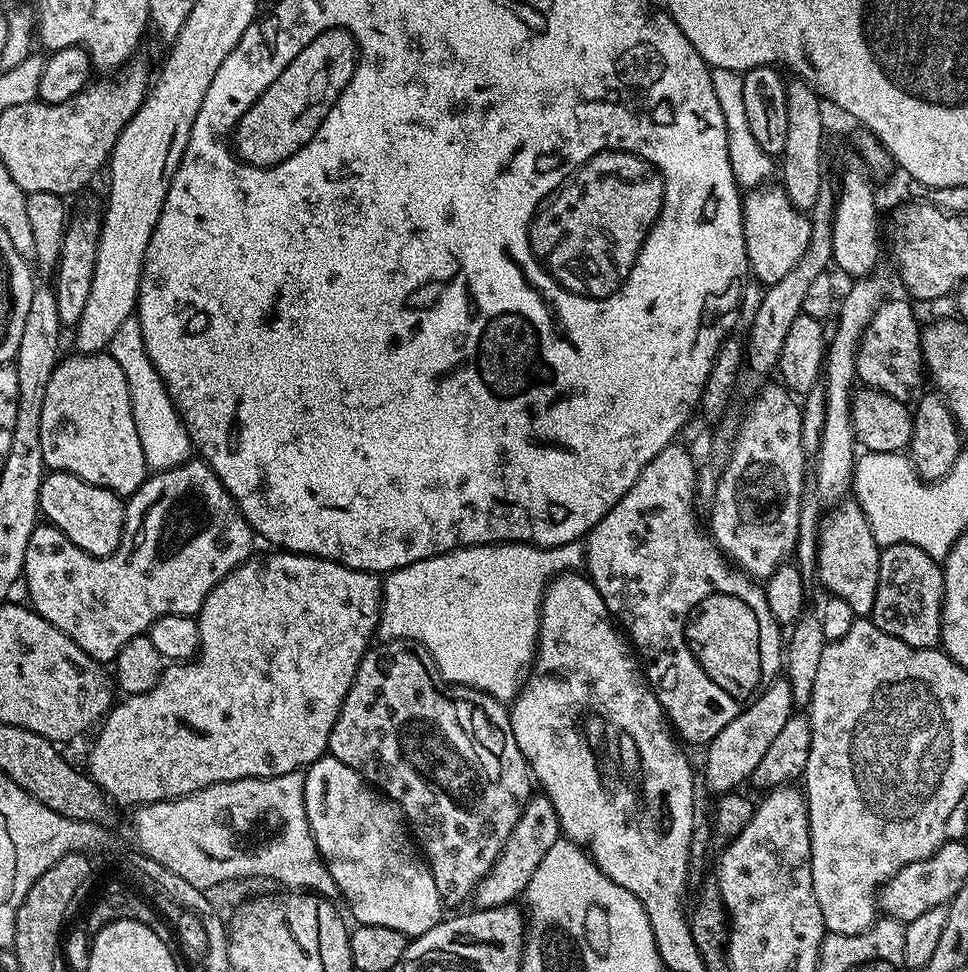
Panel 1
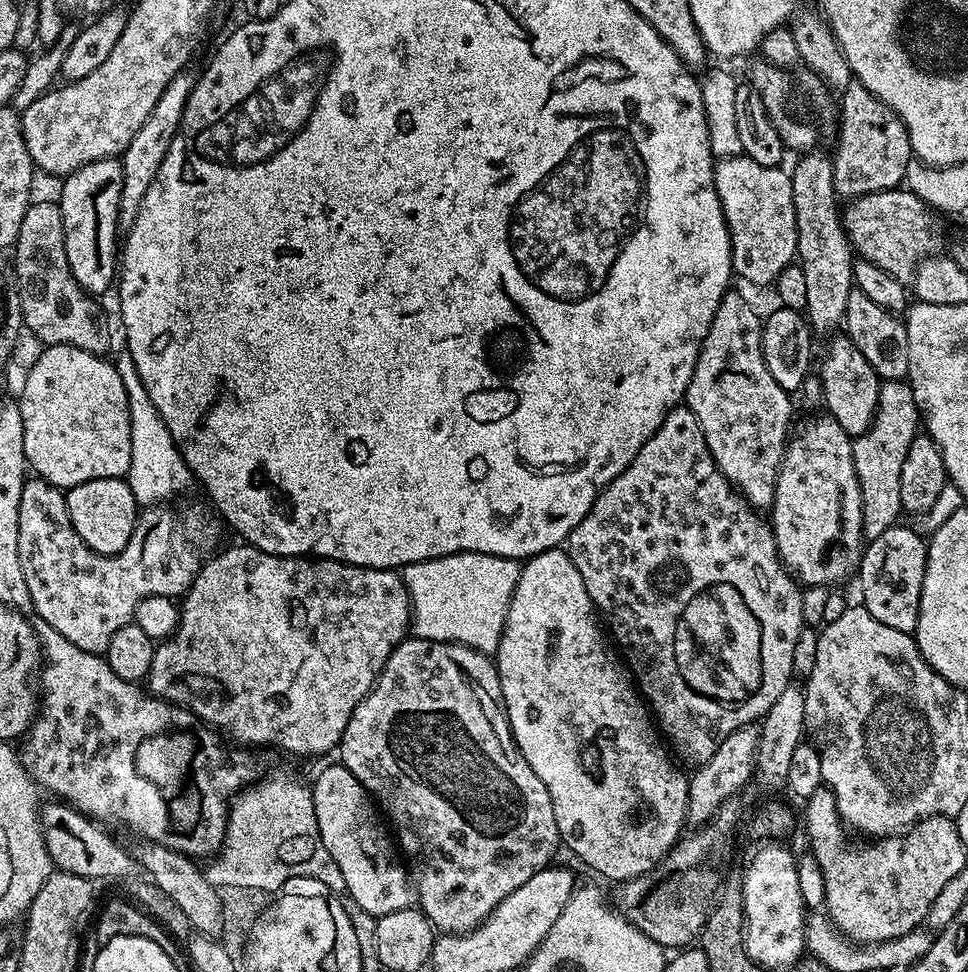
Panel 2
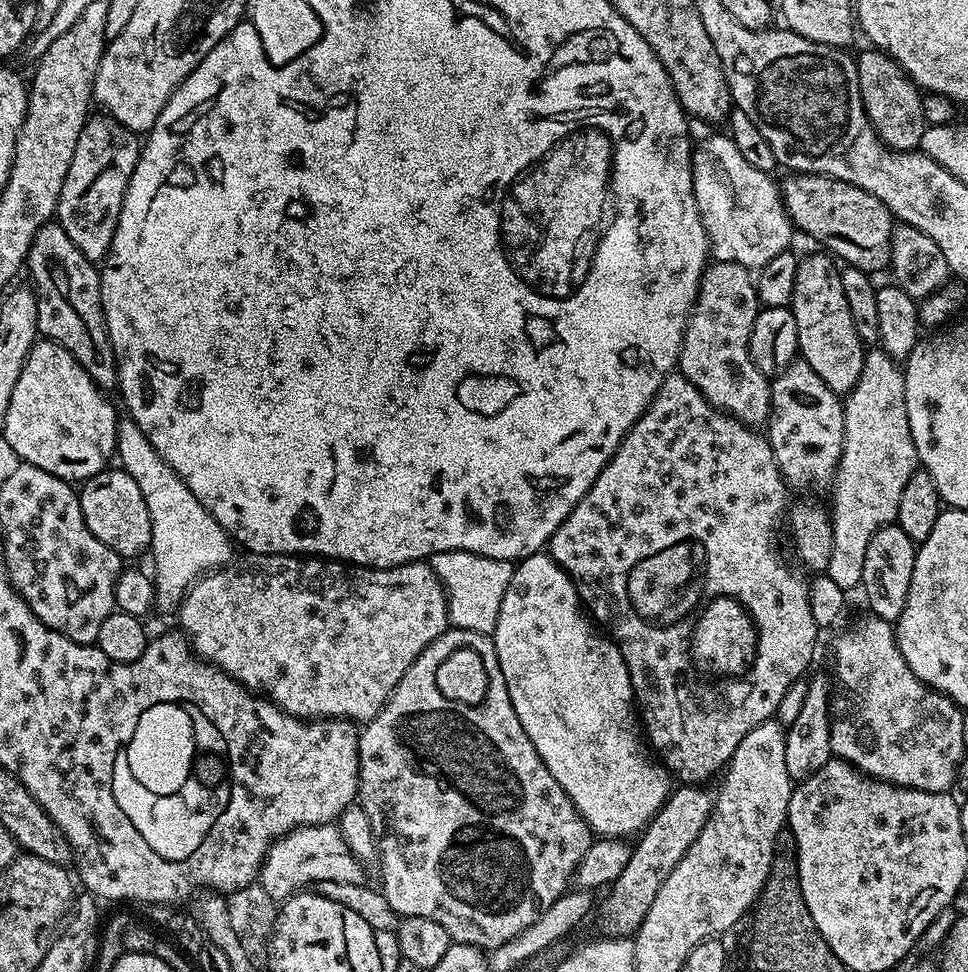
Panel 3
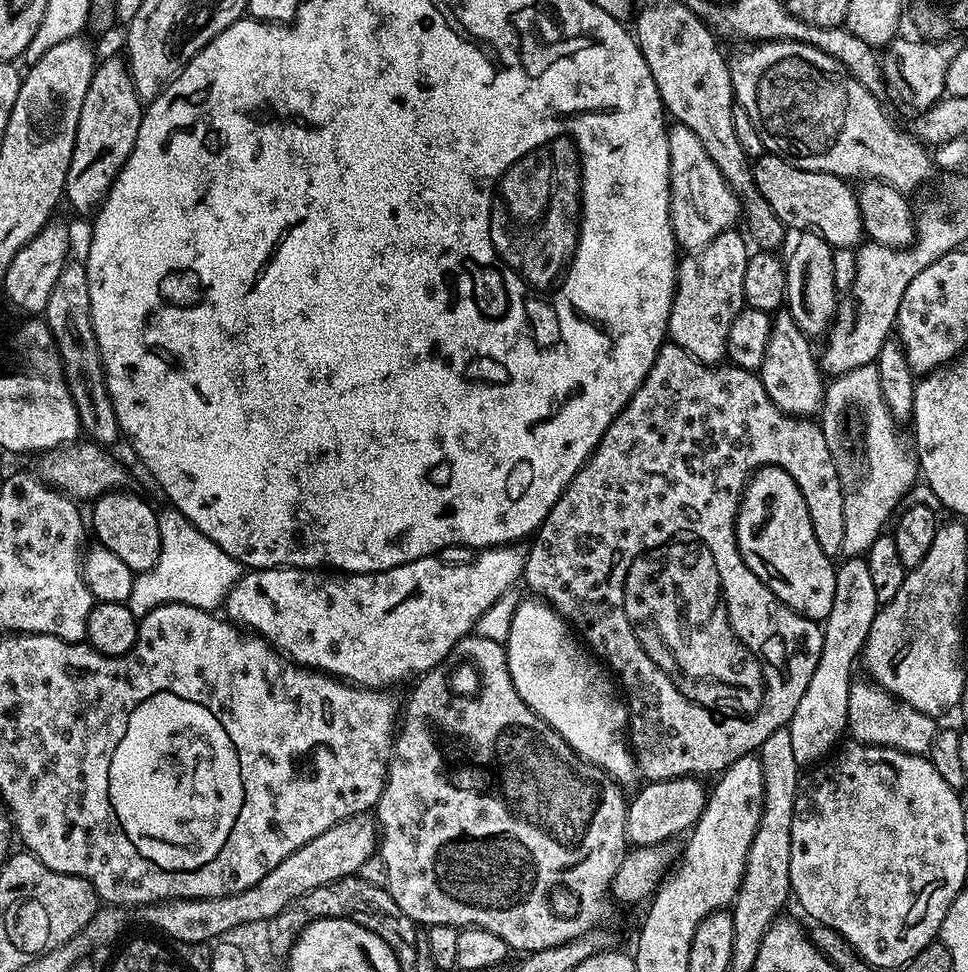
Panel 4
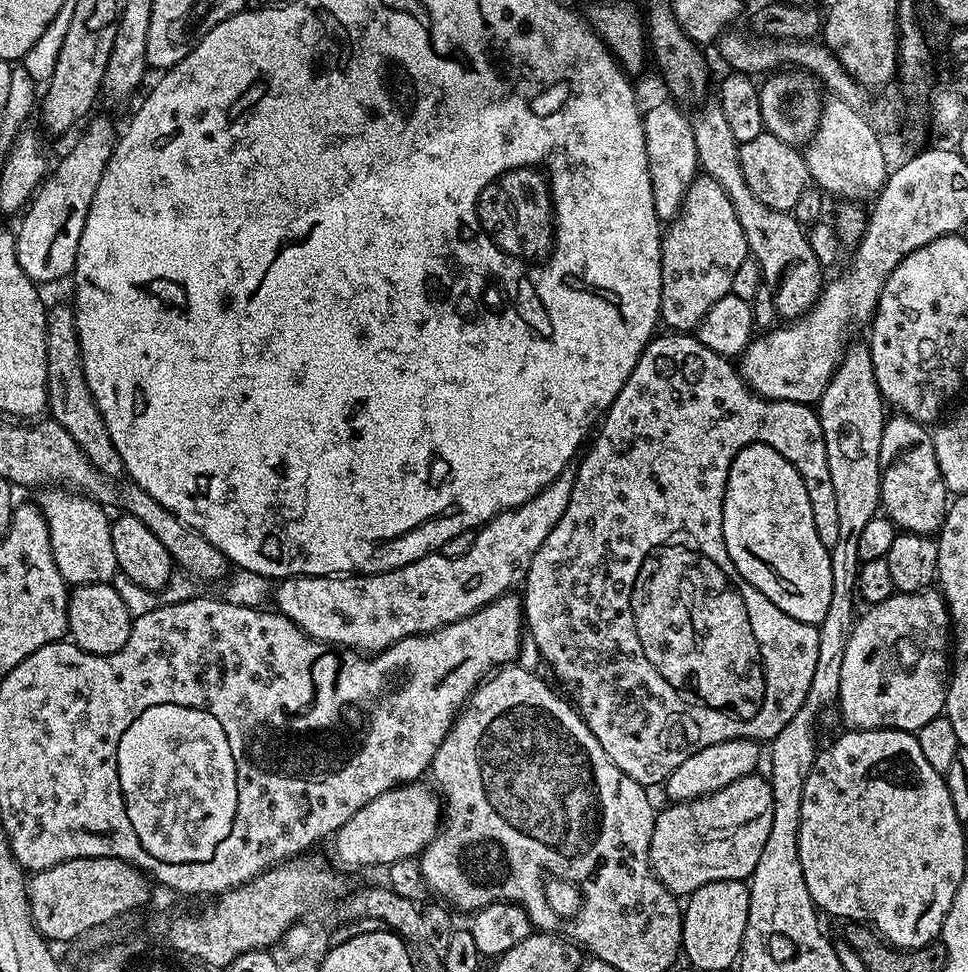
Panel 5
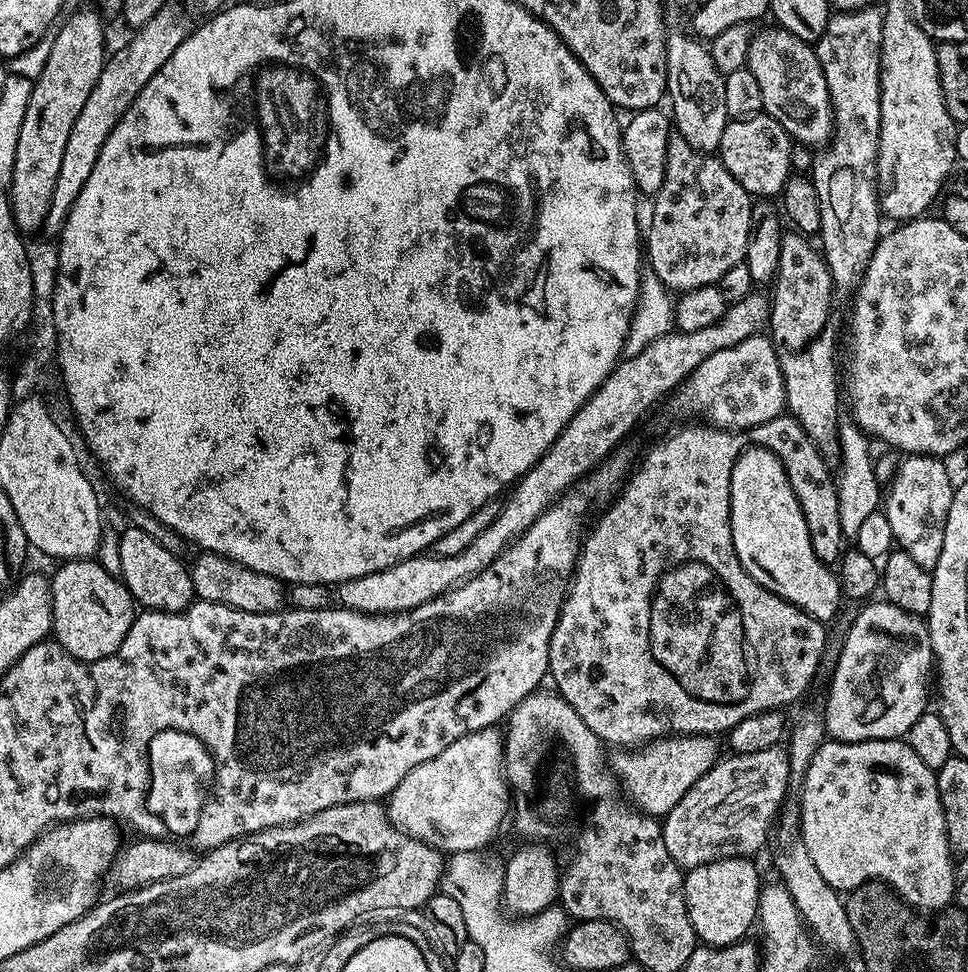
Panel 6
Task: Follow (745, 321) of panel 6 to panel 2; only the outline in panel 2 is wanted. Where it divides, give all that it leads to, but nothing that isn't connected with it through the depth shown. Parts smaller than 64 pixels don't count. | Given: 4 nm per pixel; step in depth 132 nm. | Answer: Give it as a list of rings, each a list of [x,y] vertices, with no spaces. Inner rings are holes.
[[[225,547],[204,561],[199,574],[182,597],[179,605],[180,621],[176,624],[176,631],[167,640],[156,644],[154,658],[146,677],[147,691],[159,700],[167,700],[170,704],[187,708],[205,724],[229,737],[232,735],[236,739],[233,741],[240,746],[251,746],[253,749],[280,747],[292,756],[320,756],[331,748],[333,751],[344,737],[344,731],[358,702],[362,702],[362,698],[366,698],[368,691],[376,685],[376,679],[380,677],[380,671],[386,666],[390,654],[409,635],[412,601],[404,585],[403,575],[399,571],[386,568],[360,568],[356,564],[343,564],[341,560],[272,556],[261,548],[240,547],[244,548]]]

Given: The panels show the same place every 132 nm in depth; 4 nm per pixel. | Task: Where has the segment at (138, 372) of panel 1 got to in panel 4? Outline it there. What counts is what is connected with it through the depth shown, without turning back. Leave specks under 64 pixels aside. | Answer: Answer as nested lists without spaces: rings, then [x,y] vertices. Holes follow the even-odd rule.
[[[165,507],[160,517],[160,553],[158,562],[150,570],[133,577],[132,593],[126,602],[128,609],[136,617],[150,614],[163,604],[185,604],[195,608],[216,610],[227,601],[230,590],[240,581],[242,566],[232,560],[226,550],[222,550],[202,530],[192,525],[175,508]]]

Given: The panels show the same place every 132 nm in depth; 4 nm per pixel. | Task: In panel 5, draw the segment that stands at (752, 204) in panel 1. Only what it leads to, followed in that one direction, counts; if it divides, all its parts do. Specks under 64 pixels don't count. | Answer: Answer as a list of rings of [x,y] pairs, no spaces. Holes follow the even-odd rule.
[[[675,103],[656,104],[643,113],[646,134],[646,158],[650,186],[654,190],[654,210],[662,222],[670,222],[680,213],[686,190],[698,175],[700,159],[696,153],[692,120],[684,117]]]

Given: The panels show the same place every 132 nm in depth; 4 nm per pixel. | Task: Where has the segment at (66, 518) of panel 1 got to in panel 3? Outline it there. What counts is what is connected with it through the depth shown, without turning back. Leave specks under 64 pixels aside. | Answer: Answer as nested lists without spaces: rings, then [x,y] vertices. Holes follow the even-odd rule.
[[[109,466],[104,471],[94,474],[79,485],[78,495],[82,506],[82,518],[98,542],[102,542],[120,557],[136,556],[139,552],[147,553],[152,546],[150,538],[150,510],[146,510],[146,501],[138,491],[134,478],[126,474],[119,466]]]

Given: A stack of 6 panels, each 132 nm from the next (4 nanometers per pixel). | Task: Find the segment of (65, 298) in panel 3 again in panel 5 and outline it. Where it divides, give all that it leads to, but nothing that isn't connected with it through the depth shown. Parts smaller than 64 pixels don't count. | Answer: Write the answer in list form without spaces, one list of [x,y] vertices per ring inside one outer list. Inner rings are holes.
[[[64,304],[51,305],[46,318],[46,390],[48,391],[47,415],[90,458],[90,462],[104,476],[120,478],[125,475],[124,463],[120,460],[118,450],[114,450],[114,442],[110,442],[110,430],[106,430],[106,422],[90,394],[90,386],[86,386],[86,374],[82,370],[82,354],[78,346],[76,333],[76,313]]]

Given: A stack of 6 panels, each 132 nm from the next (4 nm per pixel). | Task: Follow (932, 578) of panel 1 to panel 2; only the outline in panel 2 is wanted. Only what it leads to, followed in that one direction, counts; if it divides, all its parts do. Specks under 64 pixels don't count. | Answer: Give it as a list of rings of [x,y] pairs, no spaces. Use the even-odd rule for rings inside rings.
[[[897,522],[878,538],[867,541],[860,557],[860,596],[862,606],[893,630],[915,633],[918,626],[918,608],[922,598],[922,580],[926,578],[928,545],[912,528],[903,528]]]

